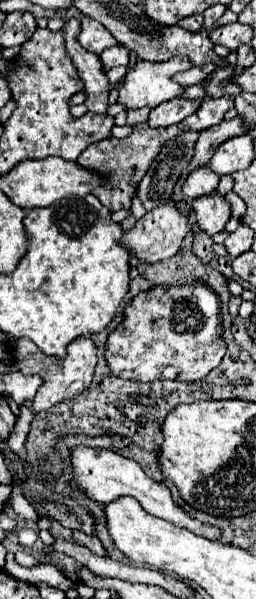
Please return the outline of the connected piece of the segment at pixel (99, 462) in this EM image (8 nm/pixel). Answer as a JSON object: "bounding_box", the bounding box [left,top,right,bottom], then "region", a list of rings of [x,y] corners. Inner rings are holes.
{"bounding_box":[70,445,220,541],"region":[[[78,445],[70,451],[70,463],[72,463],[72,483],[76,485],[78,491],[86,493],[86,497],[90,497],[92,501],[110,503],[112,499],[118,499],[122,495],[130,495],[130,497],[138,499],[140,505],[150,515],[166,519],[178,527],[186,527],[194,535],[206,537],[210,541],[220,541],[220,529],[216,525],[208,525],[208,523],[202,523],[202,521],[196,521],[194,517],[190,517],[182,507],[176,505],[170,489],[164,483],[158,483],[152,477],[148,477],[144,473],[144,469],[134,459],[128,459],[112,449],[94,449],[94,447]]]}

